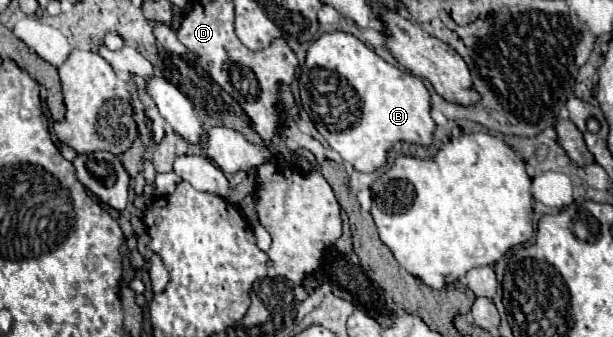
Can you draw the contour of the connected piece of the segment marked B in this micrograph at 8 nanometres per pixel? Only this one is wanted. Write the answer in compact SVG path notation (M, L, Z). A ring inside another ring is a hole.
M323 33L309 45L305 65L299 71L299 93L301 105L313 121L315 129L341 155L343 161L351 163L361 173L371 173L383 167L389 149L397 141L431 145L435 121L429 115L429 91L425 89L423 79L387 63L351 33Z

